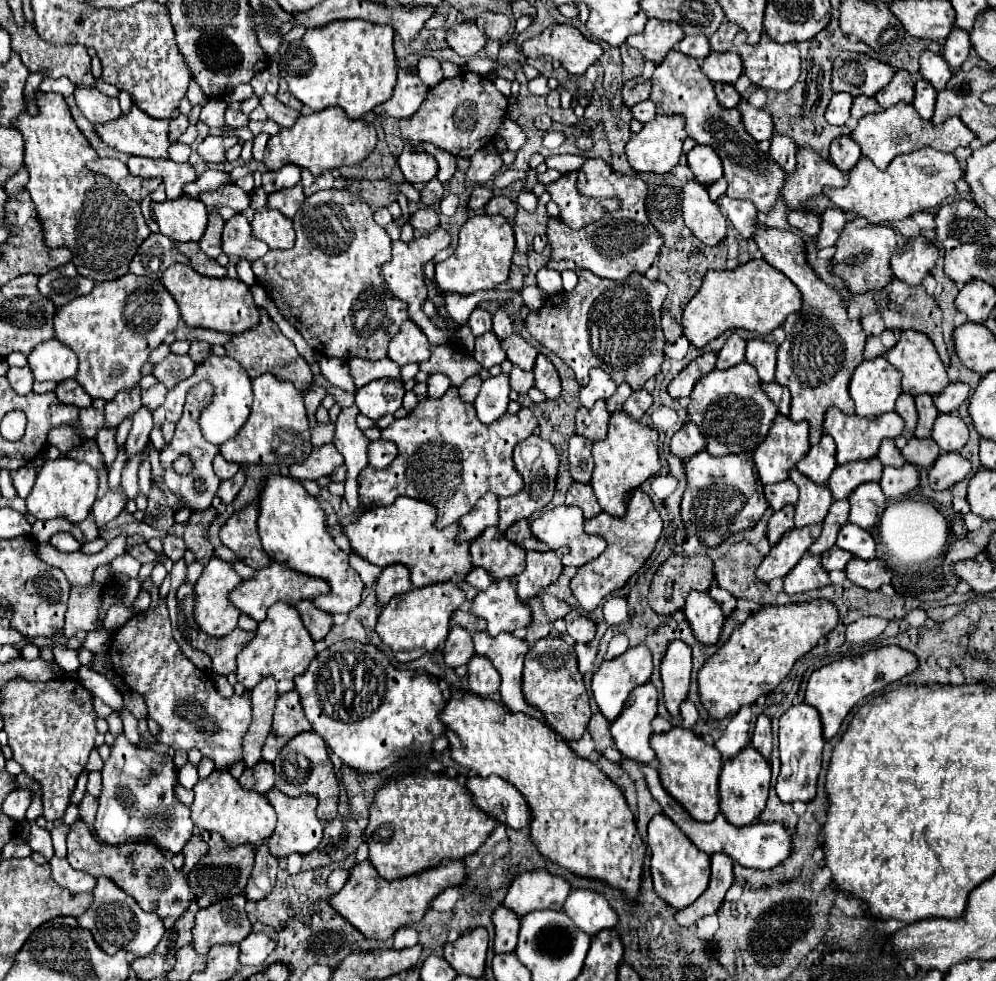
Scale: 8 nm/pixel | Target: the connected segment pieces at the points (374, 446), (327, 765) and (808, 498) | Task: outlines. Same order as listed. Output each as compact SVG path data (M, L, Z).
M382 438L370 442L370 446L368 446L368 460L370 460L370 466L374 466L374 468L386 468L396 456L398 456L396 446Z
M314 730L302 732L294 736L280 752L278 758L274 760L276 768L276 788L284 792L286 796L300 796L300 794L314 794L318 798L318 808L316 816L320 822L330 822L336 818L336 808L338 808L338 780L332 770L332 762L326 750L326 744Z
M796 468L790 472L790 480L800 490L800 498L796 504L796 516L794 516L796 526L804 528L810 524L822 524L832 504L830 490L826 490L824 484L818 486L816 482L810 482L810 478L806 478L804 474L798 474Z

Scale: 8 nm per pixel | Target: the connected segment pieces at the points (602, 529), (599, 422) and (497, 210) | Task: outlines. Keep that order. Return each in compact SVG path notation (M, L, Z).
M634 490L630 494L628 512L626 512L624 518L614 518L610 514L600 512L598 516L586 520L584 530L592 532L592 534L598 534L606 540L606 550L598 558L594 558L588 564L580 566L576 576L570 580L572 596L576 598L580 608L584 612L592 612L594 608L598 608L598 604L608 594L612 594L614 590L620 590L644 566L644 562L650 558L650 554L654 552L654 546L660 538L660 532L662 532L662 518L656 512L652 500L642 490Z
M596 402L590 410L580 408L576 412L576 434L592 442L604 440L608 430L608 418L610 414L606 414L606 402Z
M494 196L486 204L486 214L498 214L504 218L514 218L516 216L516 204L508 196Z

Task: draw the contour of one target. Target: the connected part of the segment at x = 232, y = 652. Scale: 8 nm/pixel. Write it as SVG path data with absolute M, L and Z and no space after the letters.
M188 596L182 606L186 620L188 620L188 626L190 626L186 640L194 648L206 652L212 658L212 672L214 674L228 676L230 672L236 672L236 656L254 638L254 632L246 632L246 630L236 628L226 638L210 638L208 634L202 634L202 630L198 630L198 626L194 626L194 616L190 614L190 606L194 606L192 596Z

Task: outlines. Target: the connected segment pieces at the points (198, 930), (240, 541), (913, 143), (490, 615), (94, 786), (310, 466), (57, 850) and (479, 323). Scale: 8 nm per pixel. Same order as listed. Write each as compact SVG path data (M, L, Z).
M234 896L196 912L192 946L200 956L208 954L214 944L238 944L250 934L252 924L244 912L244 904L244 896Z
M252 502L224 524L224 528L220 530L220 540L244 564L248 564L254 570L260 570L270 566L270 558L262 550L256 520L258 520L258 504Z
M898 102L896 106L878 112L878 114L868 114L864 118L858 120L858 126L852 130L850 138L860 144L862 154L874 162L876 168L886 170L886 166L900 154L910 154L914 150L920 150L924 146L930 146L934 150L940 152L954 152L956 148L966 148L972 140L974 134L962 124L962 120L958 116L952 116L950 120L946 120L942 126L934 126L932 122L922 122L922 118L918 118L918 112L914 110L912 104L902 104Z
M506 578L502 582L492 582L490 588L478 592L470 604L470 612L488 622L488 636L514 632L516 628L526 628L530 624L528 606L518 600L514 586Z
M92 772L92 774L88 774L88 784L86 784L86 790L88 790L92 796L100 796L100 788L102 788L102 778L100 778L100 772Z
M326 444L322 448L314 448L306 462L290 466L290 476L296 480L318 480L322 476L330 476L340 464L344 464L342 454L334 450L334 444Z
M58 824L50 834L52 834L52 844L54 844L54 854L58 858L66 858L66 834L68 834L68 826Z
M476 308L468 320L468 326L472 330L474 336L480 336L480 334L486 334L492 330L492 314L482 310L482 308Z

